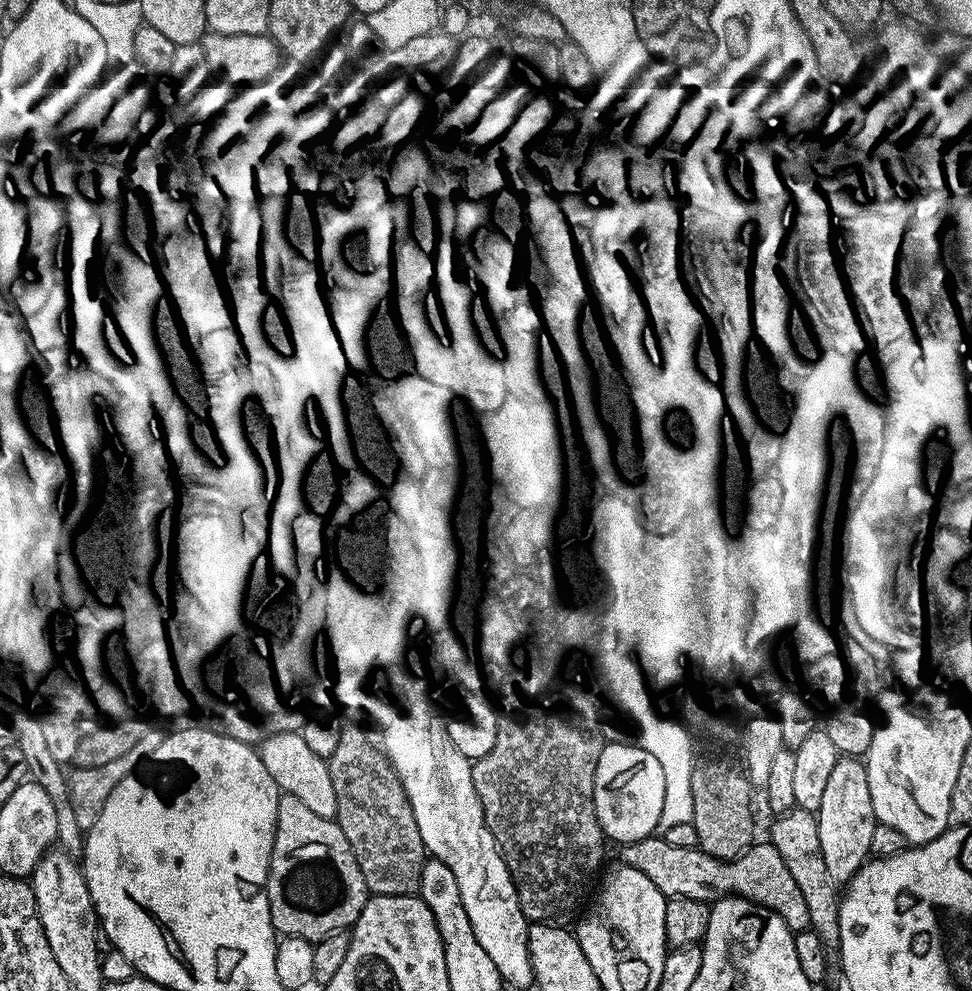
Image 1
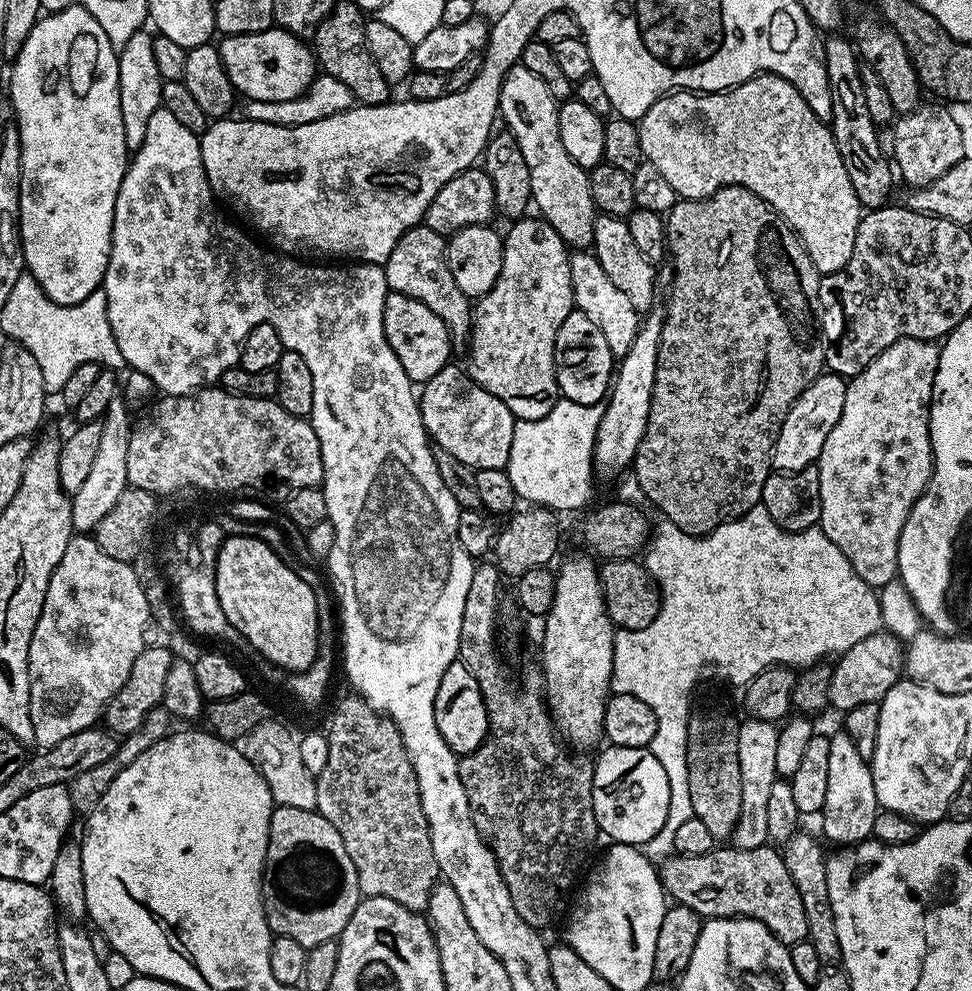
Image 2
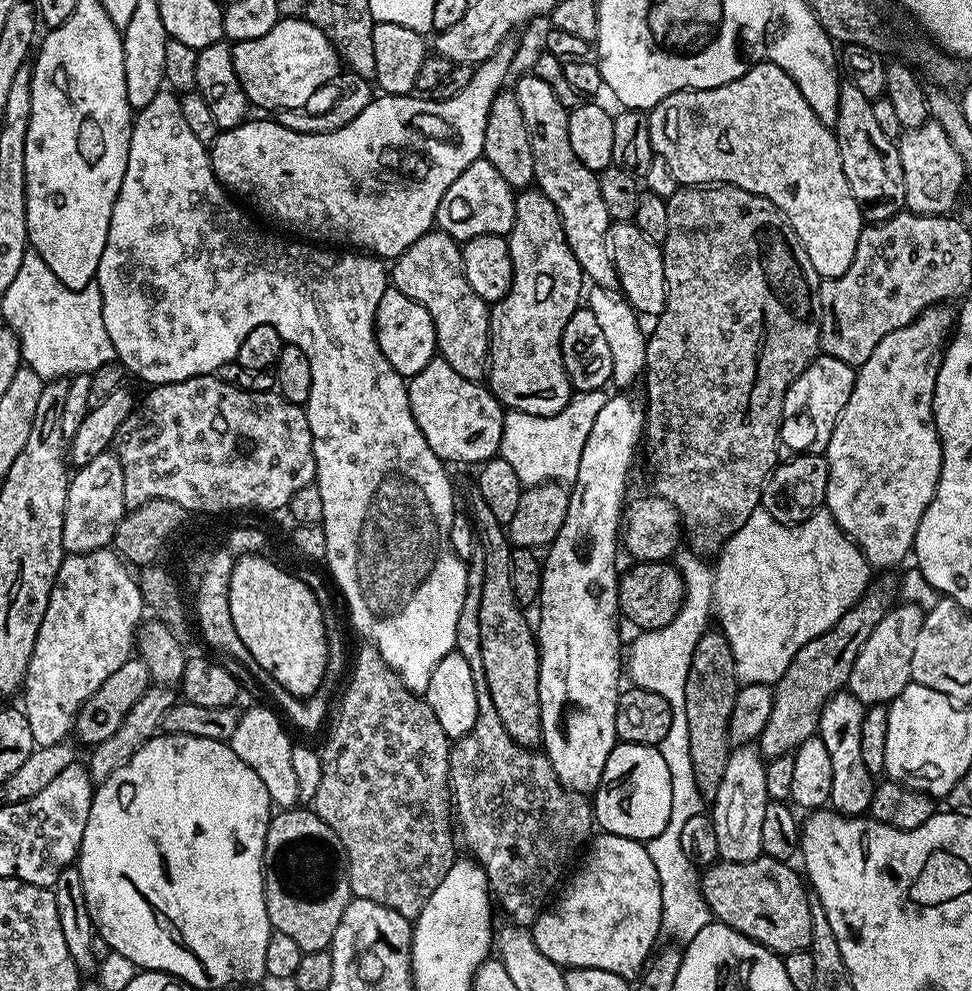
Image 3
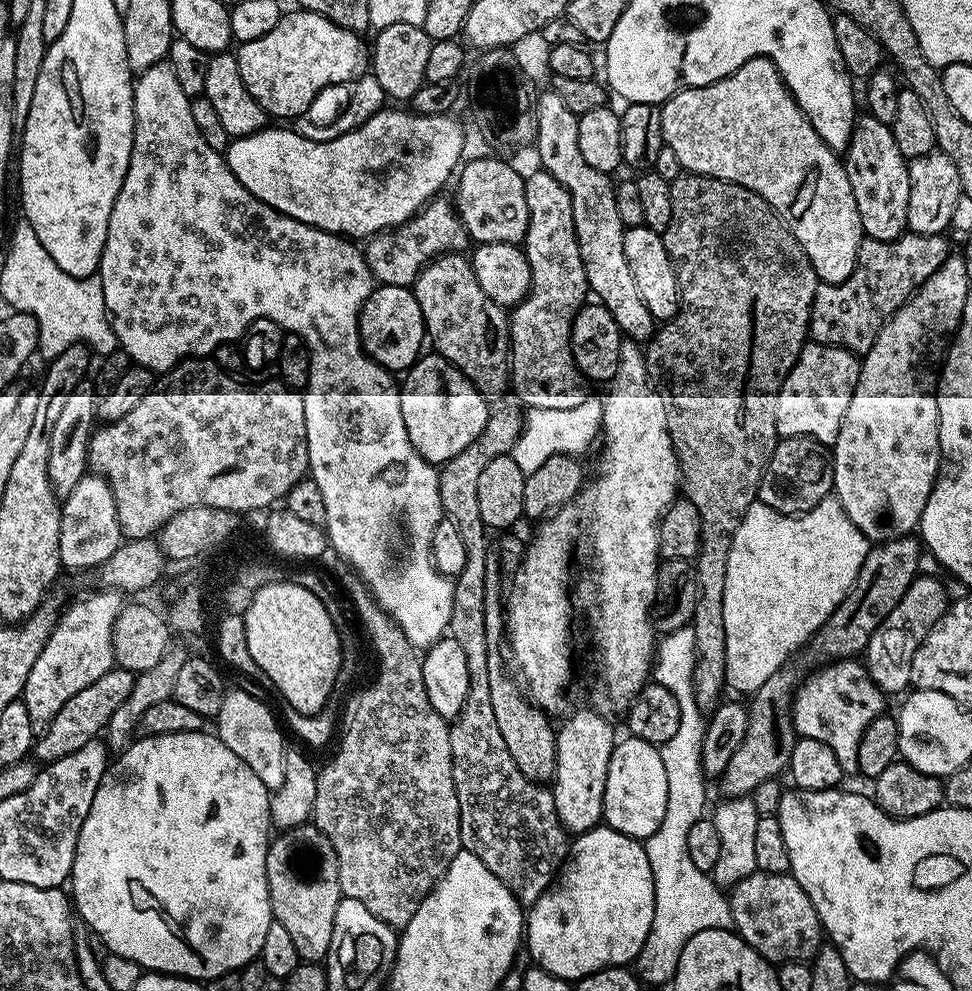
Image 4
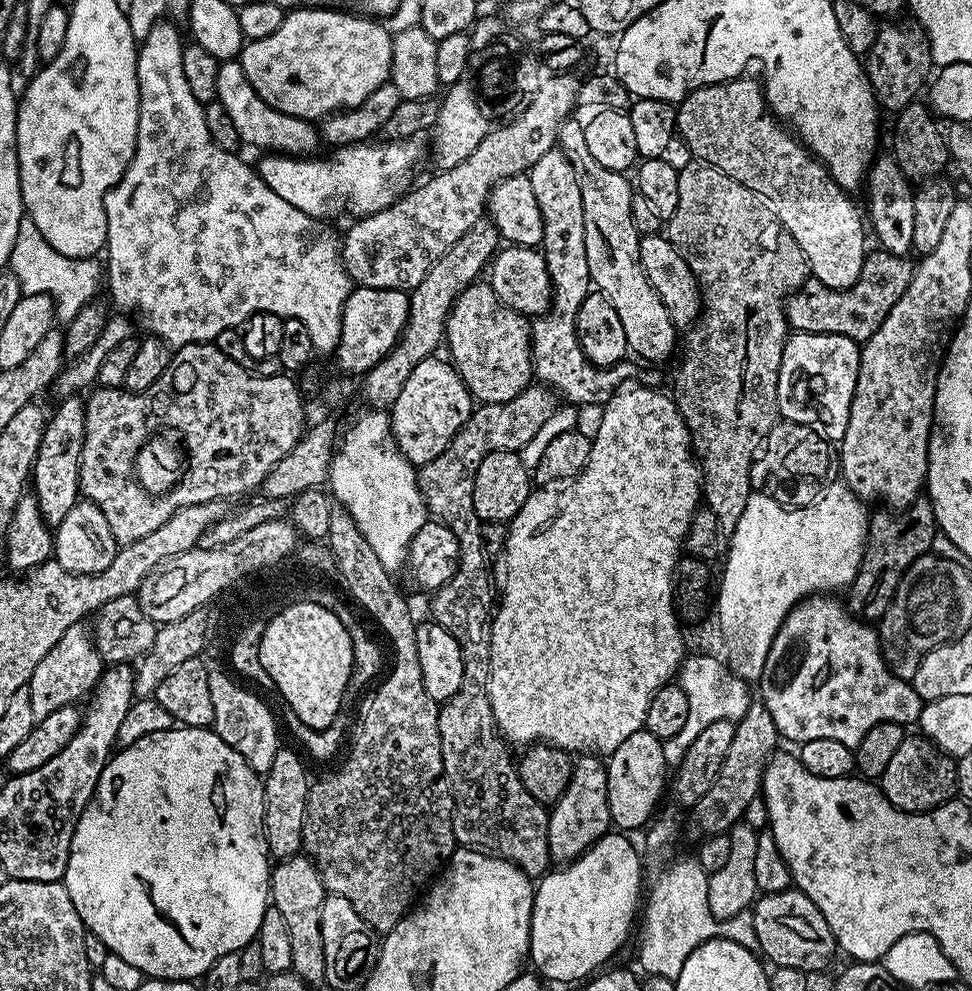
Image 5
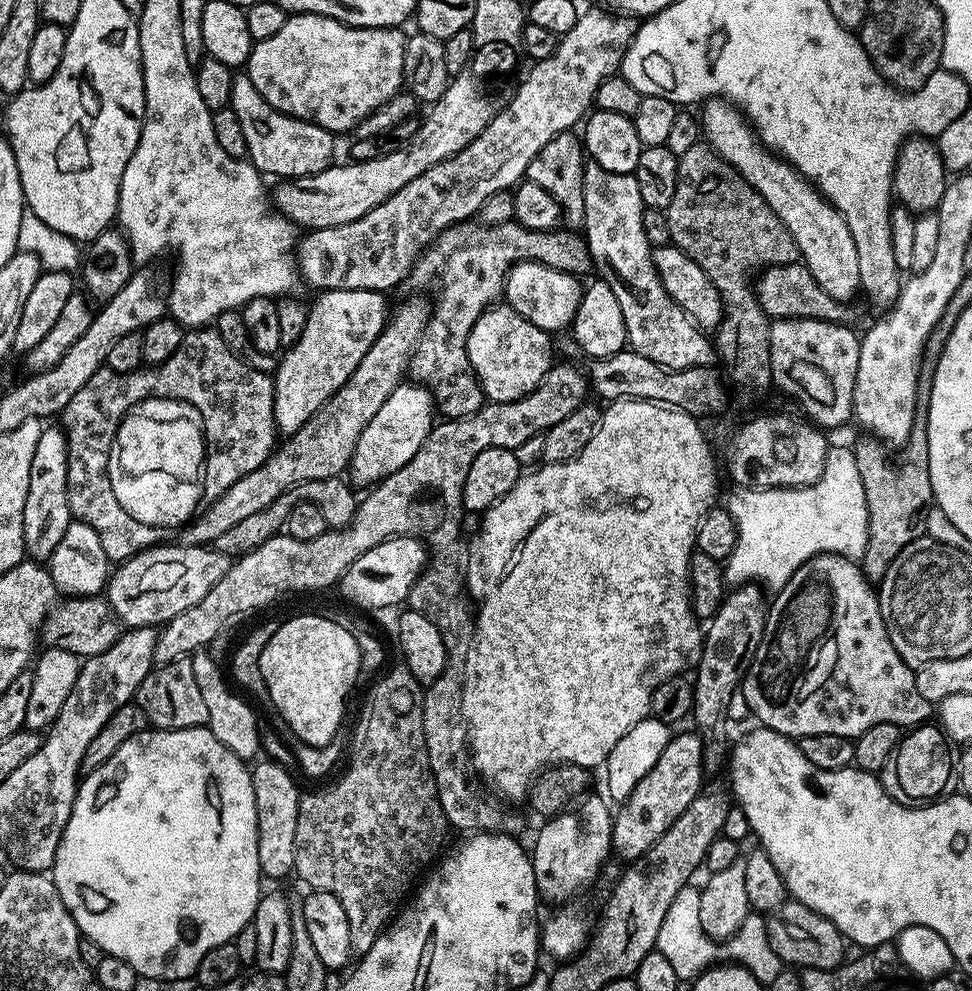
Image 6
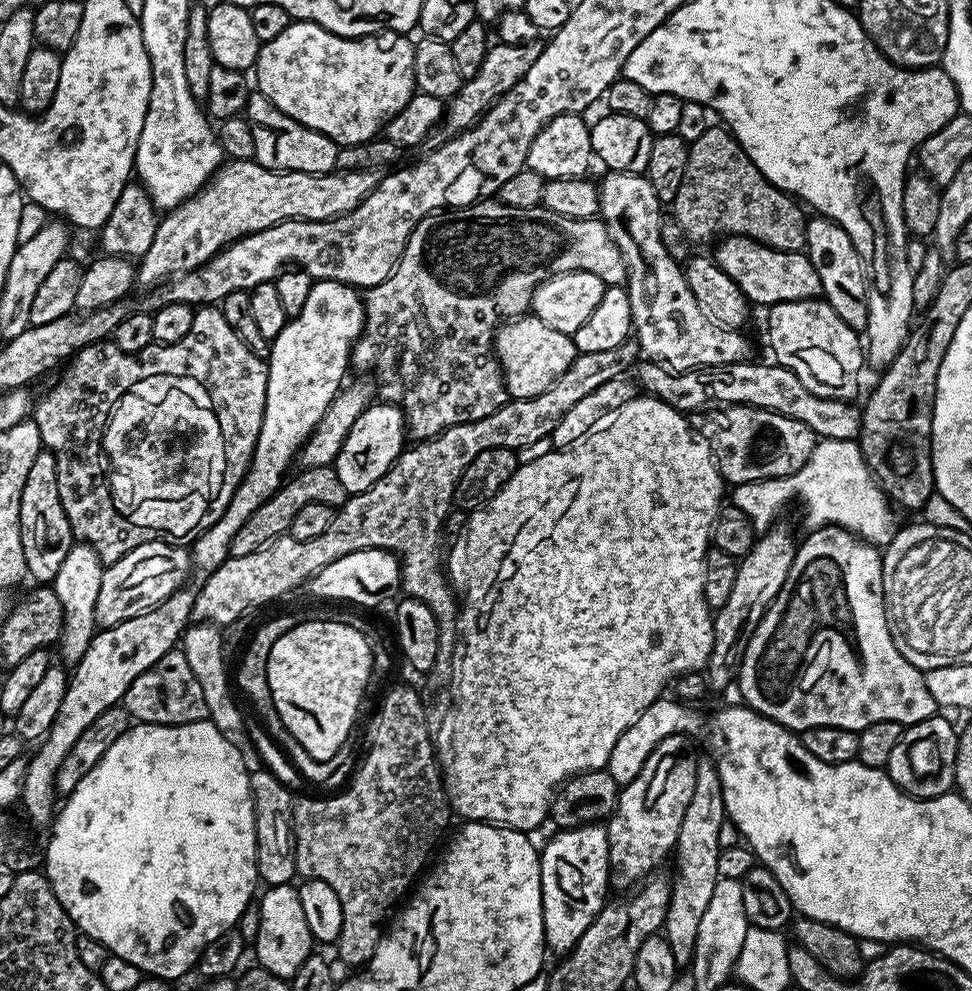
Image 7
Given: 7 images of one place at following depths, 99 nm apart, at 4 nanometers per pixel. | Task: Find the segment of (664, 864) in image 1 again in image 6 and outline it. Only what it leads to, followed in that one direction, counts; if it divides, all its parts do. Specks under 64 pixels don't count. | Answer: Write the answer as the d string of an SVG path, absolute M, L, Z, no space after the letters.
M789 898L778 910L767 913L768 937L774 954L784 961L785 965L795 966L797 969L821 968L830 970L839 968L845 963L844 947L846 941L832 920L827 920L822 914L810 910L810 906L800 904Z

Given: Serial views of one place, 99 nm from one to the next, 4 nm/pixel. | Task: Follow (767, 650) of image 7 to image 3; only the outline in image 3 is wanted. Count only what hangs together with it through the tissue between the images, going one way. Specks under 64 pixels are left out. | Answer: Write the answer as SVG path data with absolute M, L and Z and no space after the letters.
M840 690L829 699L820 715L818 735L822 742L826 742L831 768L834 770L834 783L830 785L832 795L830 804L842 816L863 816L872 806L874 777L866 769L860 767L862 758L860 731L865 711L865 705L861 704L855 696Z

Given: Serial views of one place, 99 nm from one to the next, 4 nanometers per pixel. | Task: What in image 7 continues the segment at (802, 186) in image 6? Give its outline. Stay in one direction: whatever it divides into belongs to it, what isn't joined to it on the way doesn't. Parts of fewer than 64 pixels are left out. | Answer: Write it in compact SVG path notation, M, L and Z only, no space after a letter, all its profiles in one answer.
M816 214L806 223L804 248L806 249L807 256L810 258L810 262L814 266L814 270L818 270L820 291L823 299L828 301L828 305L832 307L834 314L838 314L838 318L842 318L842 322L846 322L846 326L857 330L867 329L868 283L864 273L864 263L862 258L858 258L858 250L854 250L854 242L850 238L850 234L846 234L846 230L842 230L842 226L838 226L833 220L827 220L825 216Z

